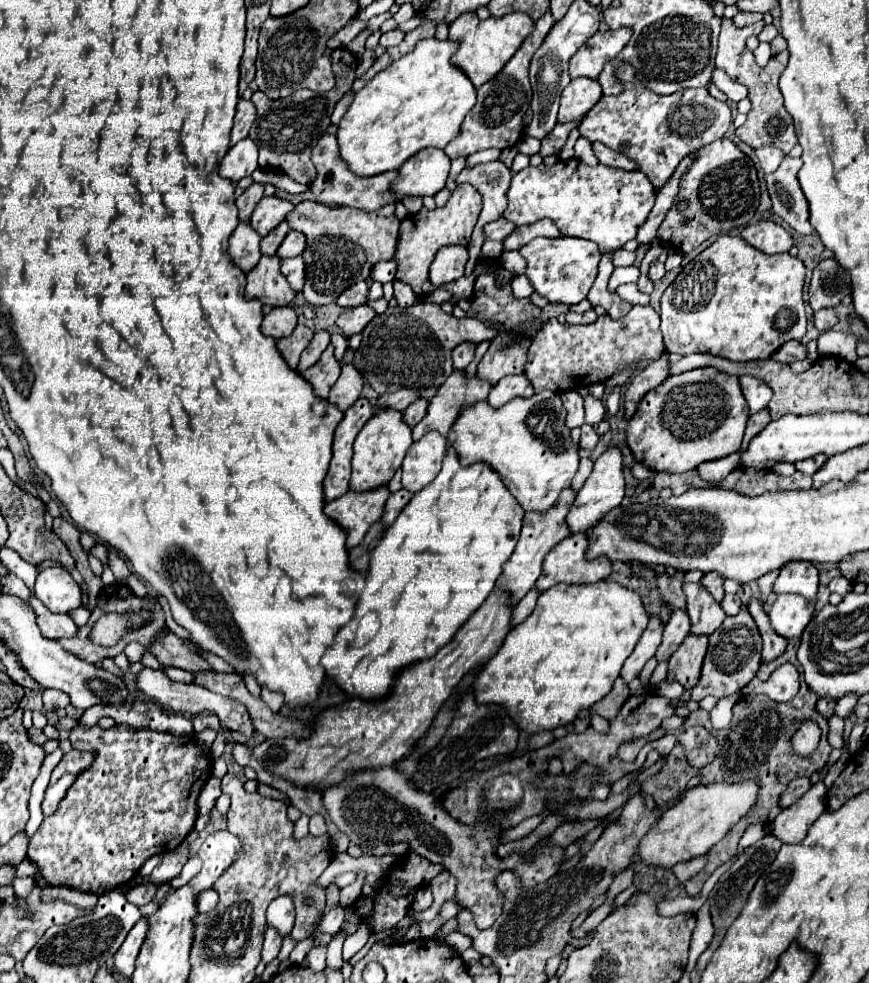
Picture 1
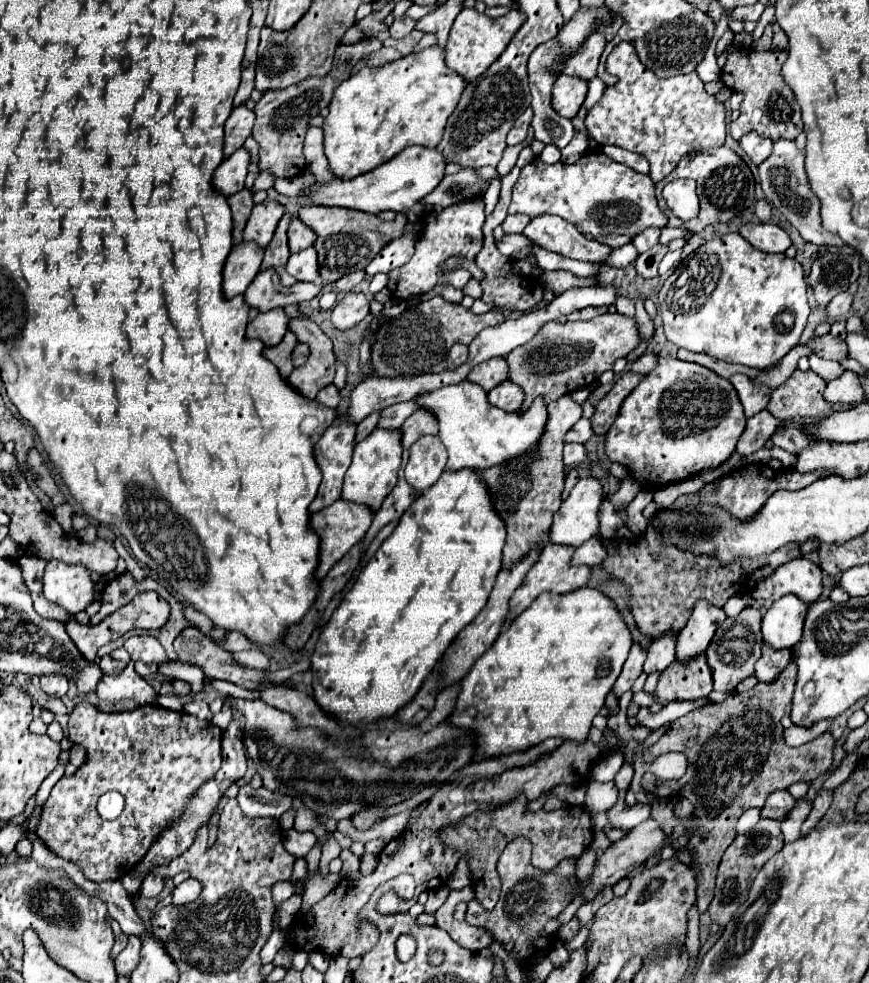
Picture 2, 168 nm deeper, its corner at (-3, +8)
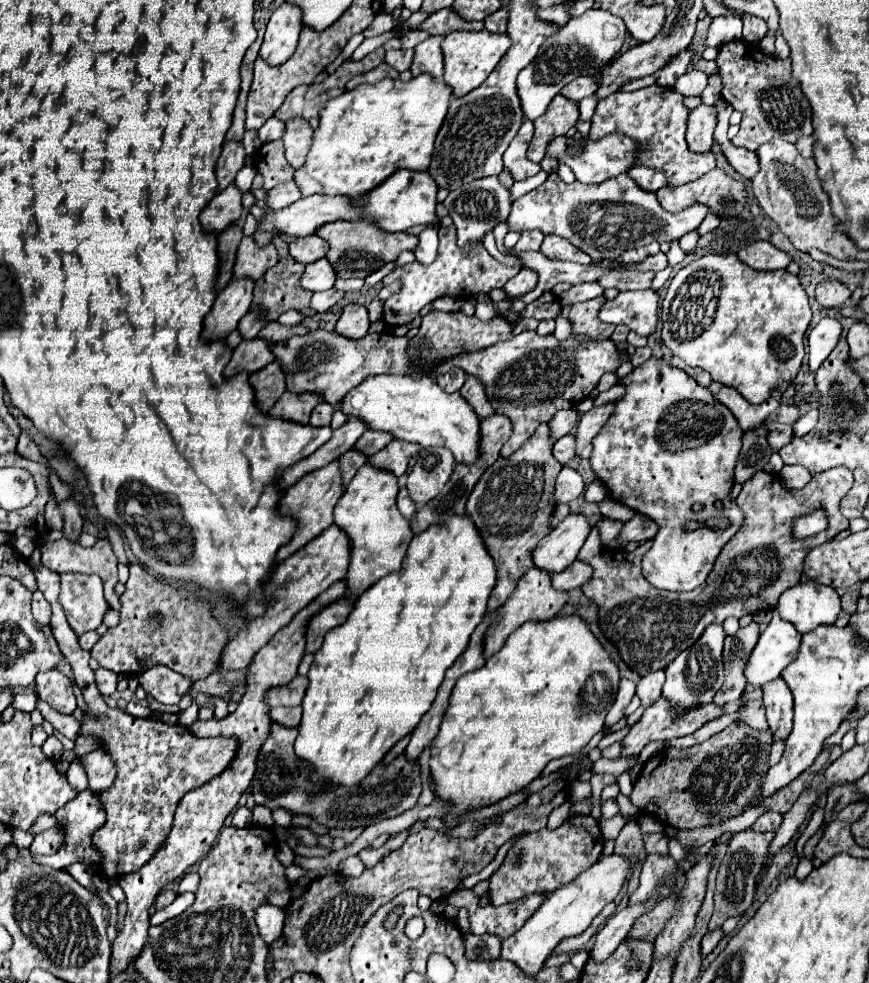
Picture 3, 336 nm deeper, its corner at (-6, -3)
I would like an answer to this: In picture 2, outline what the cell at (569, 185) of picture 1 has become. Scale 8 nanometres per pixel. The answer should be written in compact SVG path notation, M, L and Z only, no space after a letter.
M585 153L573 165L547 165L535 159L521 169L507 213L523 213L529 217L543 213L557 215L573 223L587 239L599 241L609 247L627 245L635 235L649 227L663 229L667 225L667 217L657 205L651 177L641 175L627 165L615 163L603 153Z

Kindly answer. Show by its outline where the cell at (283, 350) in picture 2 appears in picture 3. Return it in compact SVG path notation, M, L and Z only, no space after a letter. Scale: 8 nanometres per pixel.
M272 362L264 370L252 374L250 384L256 390L258 406L264 412L268 412L274 406L274 402L286 392L286 374L278 362Z

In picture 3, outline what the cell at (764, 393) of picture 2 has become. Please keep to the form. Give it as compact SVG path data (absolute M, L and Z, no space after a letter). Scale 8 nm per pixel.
M722 388L716 394L716 400L720 400L724 406L732 410L742 430L760 426L780 406L780 402L774 398L768 398L768 402L762 402L760 406L752 406L738 390L732 390L732 388Z

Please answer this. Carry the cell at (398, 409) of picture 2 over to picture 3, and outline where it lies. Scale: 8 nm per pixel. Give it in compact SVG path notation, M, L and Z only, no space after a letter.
M368 430L362 434L362 438L354 444L356 450L364 452L366 456L372 456L376 452L380 452L384 446L388 446L388 442L392 442L392 434L384 434L384 432L378 432L378 430Z

